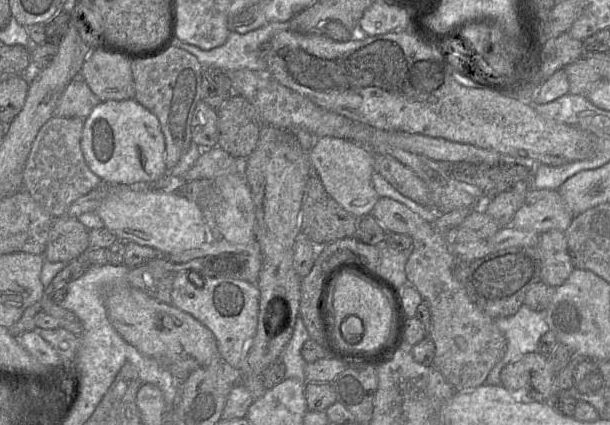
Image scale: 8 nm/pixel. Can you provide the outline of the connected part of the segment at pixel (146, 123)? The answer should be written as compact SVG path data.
M135 99L101 101L84 119L81 150L89 169L106 183L151 183L167 174L160 122Z

